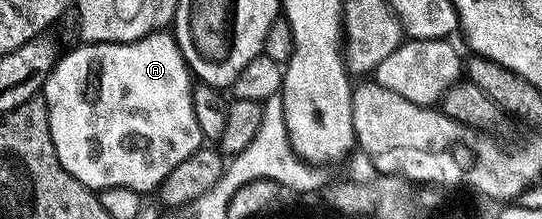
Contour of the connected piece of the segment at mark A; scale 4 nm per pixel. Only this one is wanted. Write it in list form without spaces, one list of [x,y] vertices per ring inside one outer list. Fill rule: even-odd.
[[[164,30],[154,31],[152,35],[144,35],[142,39],[137,39],[134,43],[90,43],[80,45],[74,51],[69,51],[58,58],[49,78],[44,83],[43,98],[49,106],[49,132],[51,141],[55,145],[55,153],[67,169],[70,180],[76,181],[82,188],[97,189],[109,187],[129,187],[131,190],[140,193],[157,189],[161,182],[180,162],[186,161],[197,150],[203,147],[203,136],[200,131],[199,122],[195,117],[195,105],[193,104],[194,76],[191,74],[188,65],[185,64],[184,57],[181,56],[181,50],[177,40],[172,34]],[[89,63],[97,63],[97,75],[89,76]],[[91,86],[99,87],[99,93],[91,97]]]

